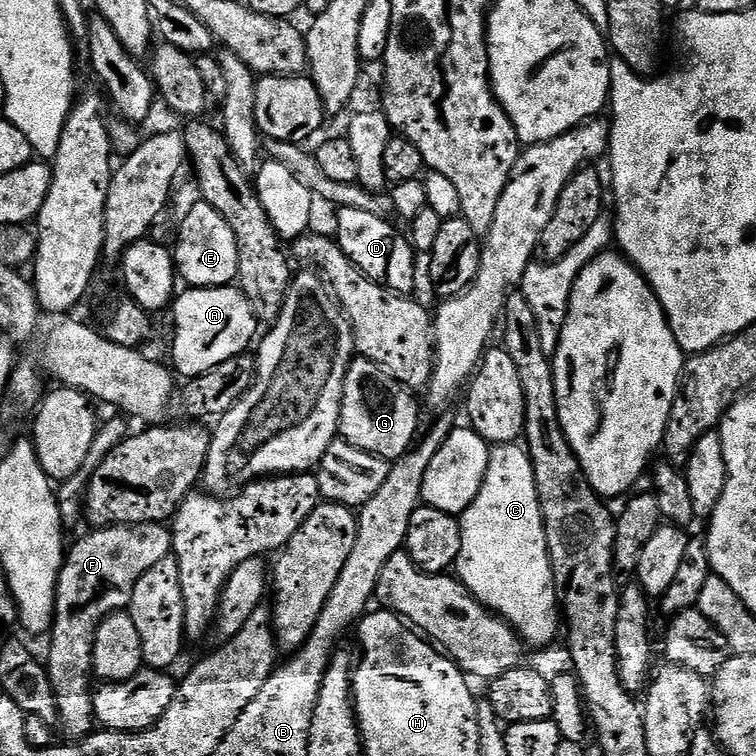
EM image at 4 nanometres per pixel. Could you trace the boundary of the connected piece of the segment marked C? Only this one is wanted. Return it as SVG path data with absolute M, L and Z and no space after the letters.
M519 443L497 444L489 451L486 478L474 502L459 517L462 550L454 565L460 583L490 612L501 616L525 645L544 648L562 628L562 612L558 607L556 583L552 580L552 563L548 557L544 519L532 469L532 459Z

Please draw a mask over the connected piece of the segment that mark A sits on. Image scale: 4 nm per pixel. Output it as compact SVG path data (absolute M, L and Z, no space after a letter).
M189 287L184 291L175 297L174 307L171 309L172 316L176 319L176 333L172 336L171 367L177 373L180 371L184 378L201 376L206 374L206 370L214 370L218 362L245 355L251 349L248 347L251 346L252 339L253 344L257 339L258 321L254 310L250 310L250 302L246 302L239 287Z

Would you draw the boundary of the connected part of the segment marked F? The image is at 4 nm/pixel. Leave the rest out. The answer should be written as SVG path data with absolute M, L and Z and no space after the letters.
M164 522L114 524L111 528L97 528L89 533L73 548L71 545L67 549L56 583L56 617L52 620L52 631L47 637L46 667L56 699L58 728L68 738L91 736L97 723L92 701L92 663L98 626L110 614L127 609L134 586L138 586L138 578L142 578L146 570L162 562L162 558L172 551L172 529Z

